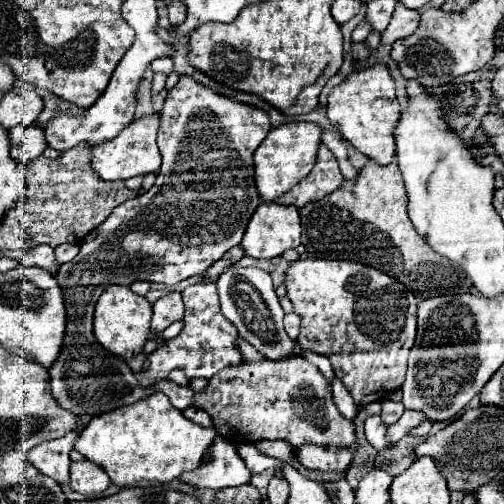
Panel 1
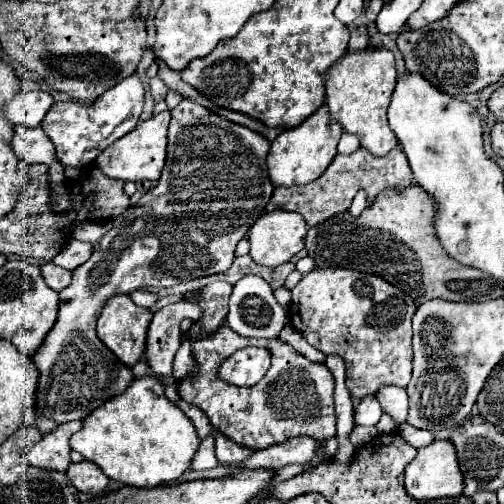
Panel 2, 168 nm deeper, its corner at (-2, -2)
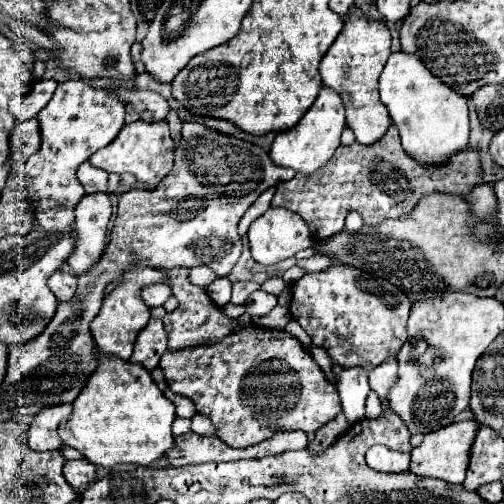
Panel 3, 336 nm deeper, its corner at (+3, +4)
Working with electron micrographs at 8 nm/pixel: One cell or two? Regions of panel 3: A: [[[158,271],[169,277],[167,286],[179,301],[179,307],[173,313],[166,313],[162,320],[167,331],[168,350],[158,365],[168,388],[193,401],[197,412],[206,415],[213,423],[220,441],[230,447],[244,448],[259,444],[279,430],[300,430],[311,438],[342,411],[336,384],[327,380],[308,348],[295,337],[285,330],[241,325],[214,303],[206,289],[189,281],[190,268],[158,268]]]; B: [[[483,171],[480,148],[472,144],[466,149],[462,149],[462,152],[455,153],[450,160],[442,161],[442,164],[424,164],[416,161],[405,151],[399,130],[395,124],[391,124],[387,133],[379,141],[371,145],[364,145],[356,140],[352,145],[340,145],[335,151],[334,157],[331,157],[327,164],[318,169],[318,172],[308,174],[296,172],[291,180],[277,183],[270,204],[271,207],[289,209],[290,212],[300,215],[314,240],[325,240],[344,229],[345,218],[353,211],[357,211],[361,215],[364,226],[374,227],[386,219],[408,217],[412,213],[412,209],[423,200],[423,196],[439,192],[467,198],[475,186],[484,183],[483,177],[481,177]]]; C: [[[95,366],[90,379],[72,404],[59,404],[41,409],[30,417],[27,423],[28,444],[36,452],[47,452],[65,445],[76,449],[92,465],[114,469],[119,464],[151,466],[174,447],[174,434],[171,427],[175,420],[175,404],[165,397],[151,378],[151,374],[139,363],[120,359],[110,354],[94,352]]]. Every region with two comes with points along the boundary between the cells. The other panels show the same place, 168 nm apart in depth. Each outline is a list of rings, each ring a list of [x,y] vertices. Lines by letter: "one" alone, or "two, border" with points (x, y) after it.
A: two, border (246, 328), (229, 333), (209, 344), (168, 350)
B: one
C: two, border (72, 404), (70, 414), (56, 428), (63, 445)

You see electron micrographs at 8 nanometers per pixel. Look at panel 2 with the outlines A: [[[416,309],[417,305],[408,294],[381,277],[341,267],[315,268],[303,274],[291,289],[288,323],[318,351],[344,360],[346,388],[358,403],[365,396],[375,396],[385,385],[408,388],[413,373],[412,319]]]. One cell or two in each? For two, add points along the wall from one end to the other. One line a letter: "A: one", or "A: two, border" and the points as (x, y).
A: one

